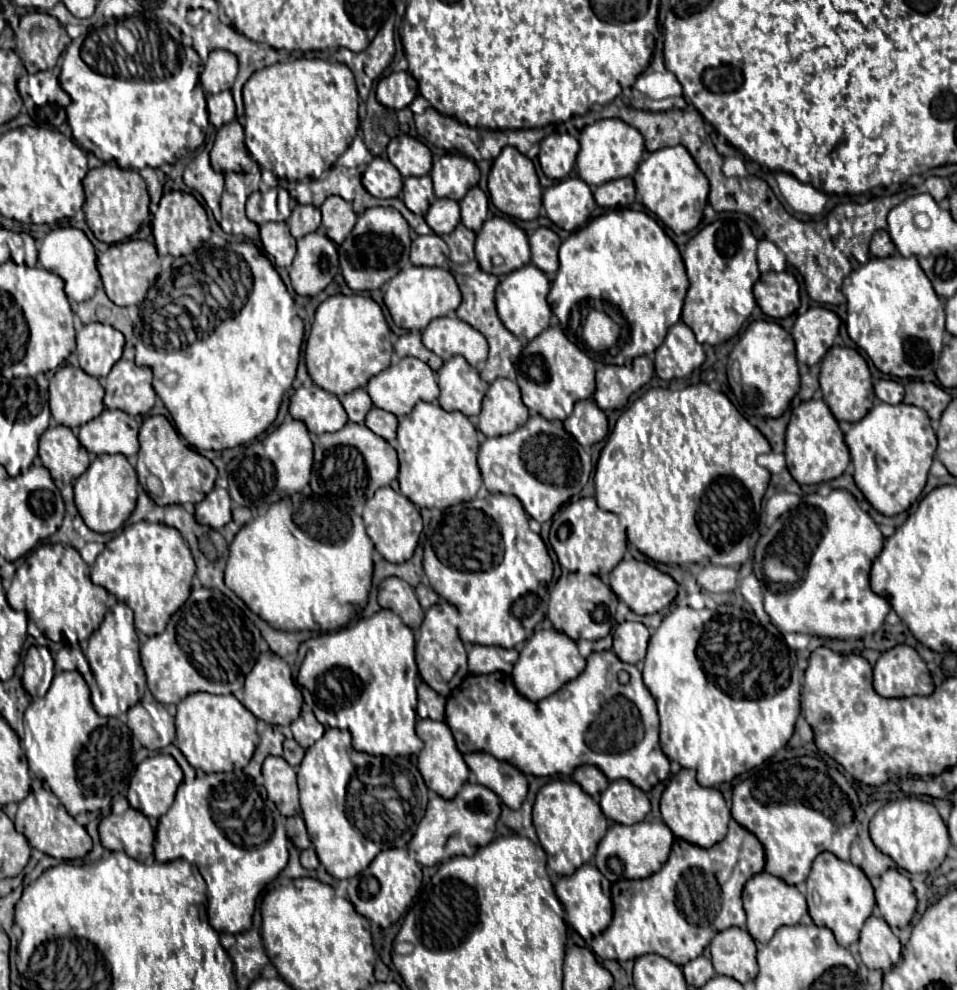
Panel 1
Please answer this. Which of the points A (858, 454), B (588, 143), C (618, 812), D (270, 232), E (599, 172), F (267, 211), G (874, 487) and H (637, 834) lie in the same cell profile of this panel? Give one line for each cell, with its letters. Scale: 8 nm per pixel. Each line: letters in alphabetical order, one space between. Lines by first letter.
A G
B E
C
D
F
H

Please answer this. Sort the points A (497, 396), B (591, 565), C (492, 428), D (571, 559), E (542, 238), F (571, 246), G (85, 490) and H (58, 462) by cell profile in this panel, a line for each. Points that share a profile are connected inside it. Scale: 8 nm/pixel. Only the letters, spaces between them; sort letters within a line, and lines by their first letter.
A C
B D
E
F
G
H

